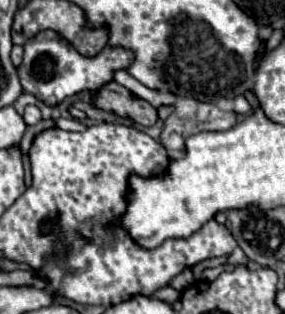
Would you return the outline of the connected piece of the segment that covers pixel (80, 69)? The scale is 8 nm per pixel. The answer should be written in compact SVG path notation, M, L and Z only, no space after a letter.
M41 31L33 39L25 43L23 63L17 67L19 81L25 93L35 95L47 105L57 105L67 97L73 97L81 91L93 91L101 87L105 81L113 79L115 69L125 69L133 55L125 49L105 47L97 57L87 59L81 57L63 37L57 37L53 31Z

